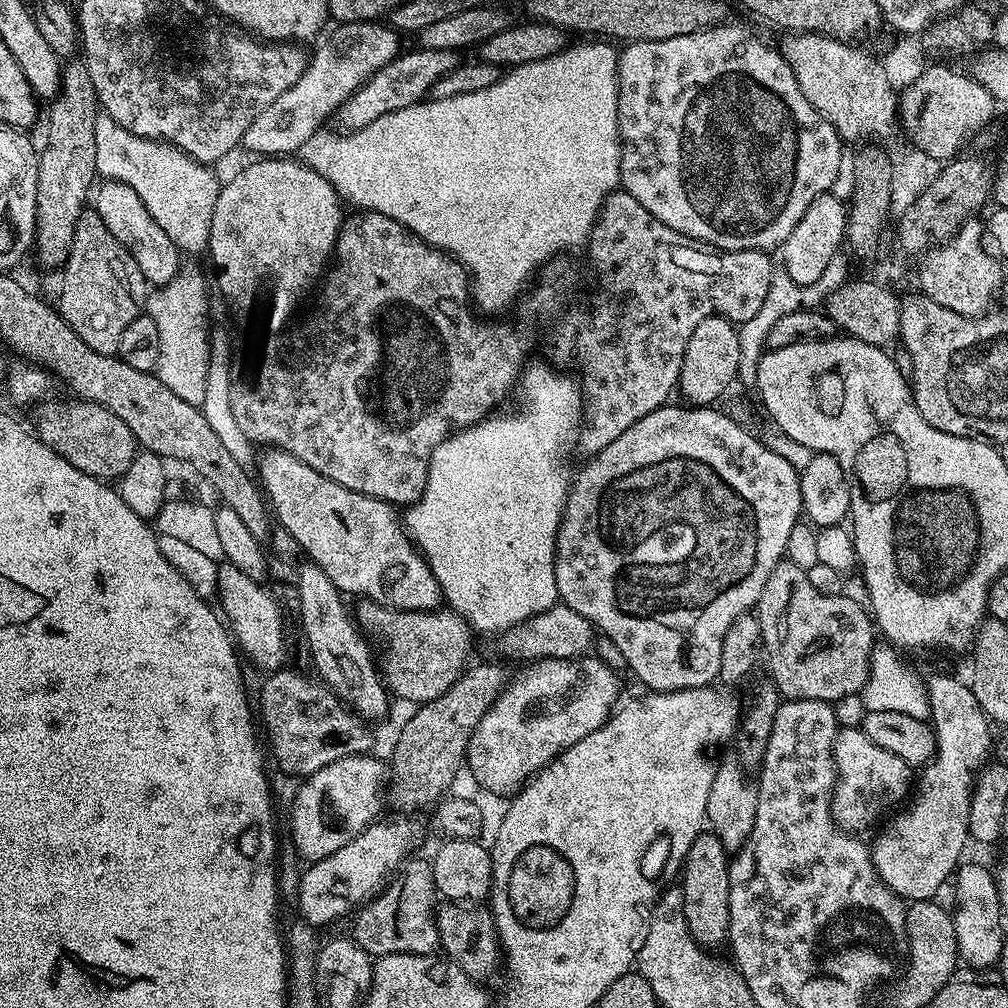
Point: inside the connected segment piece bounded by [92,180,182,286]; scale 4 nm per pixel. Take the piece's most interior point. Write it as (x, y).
(126, 218)

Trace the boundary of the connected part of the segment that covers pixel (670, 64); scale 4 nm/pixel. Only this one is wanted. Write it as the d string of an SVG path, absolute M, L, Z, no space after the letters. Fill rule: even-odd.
M725 22L717 28L707 28L694 34L682 34L682 38L666 38L658 42L642 42L633 40L627 45L625 52L619 53L620 68L616 72L618 82L618 130L620 131L620 182L623 191L630 193L658 222L670 226L670 230L678 230L678 234L686 234L695 240L713 244L715 248L727 248L729 252L738 250L779 249L784 240L798 226L802 214L824 192L832 192L832 183L840 176L840 147L842 141L826 122L806 102L806 94L798 86L798 78L794 78L794 70L780 53L779 47L767 44L756 32L751 32L744 24Z

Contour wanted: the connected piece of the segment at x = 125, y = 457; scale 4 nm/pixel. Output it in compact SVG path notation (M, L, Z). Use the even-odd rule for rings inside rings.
M72 398L69 404L60 400L45 399L35 405L32 420L36 423L35 435L50 450L57 452L70 466L82 470L82 474L92 476L95 480L105 482L119 481L120 477L130 470L130 462L134 462L138 445L134 434L130 434L130 426L118 418L118 414L110 414L106 406L98 406L89 400Z

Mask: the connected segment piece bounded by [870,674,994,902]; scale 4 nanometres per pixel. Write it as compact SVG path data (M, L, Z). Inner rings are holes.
M940 674L926 682L930 724L935 732L936 753L923 767L918 782L916 798L906 811L895 813L886 823L886 828L872 842L870 855L875 870L883 882L901 899L913 902L930 900L948 879L955 873L965 842L968 842L969 812L976 775L989 763L994 746L994 736L990 734L988 717L978 704L969 683L952 676Z

